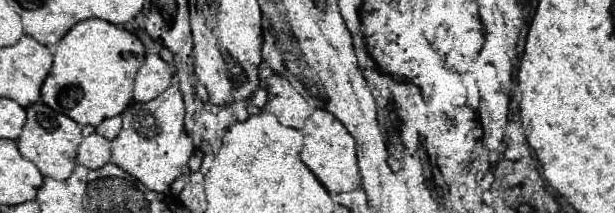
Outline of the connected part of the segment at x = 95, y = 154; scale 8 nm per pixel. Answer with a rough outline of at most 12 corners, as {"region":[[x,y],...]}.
{"region":[[86,136],[76,162],[90,170],[110,162],[110,140]]}

